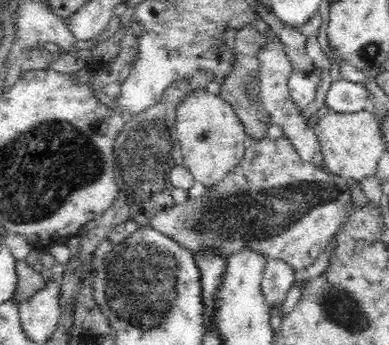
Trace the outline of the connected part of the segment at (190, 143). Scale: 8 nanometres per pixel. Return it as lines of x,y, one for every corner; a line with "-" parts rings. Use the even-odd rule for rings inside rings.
197,89
181,103
176,112
176,133
184,165
191,171
194,180
207,188
225,180
239,166
251,140
233,105
206,89

